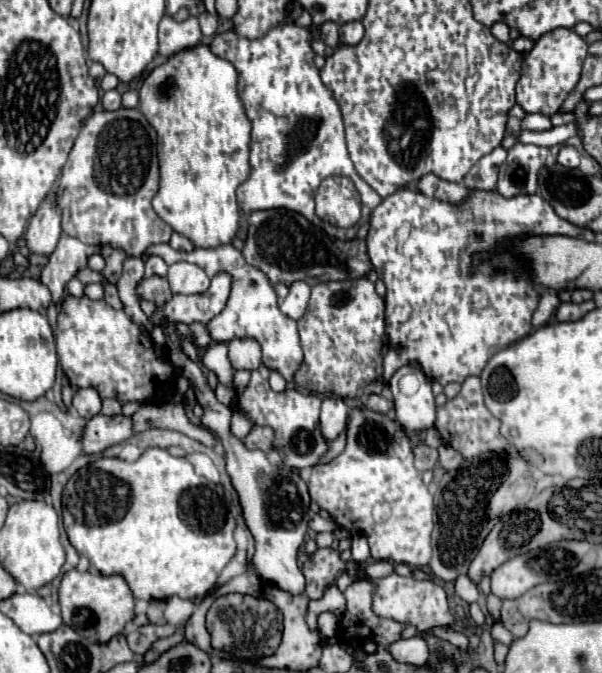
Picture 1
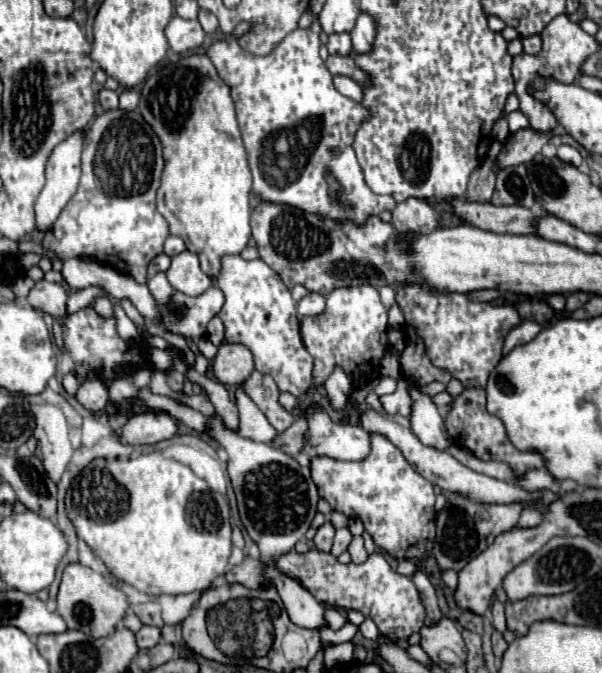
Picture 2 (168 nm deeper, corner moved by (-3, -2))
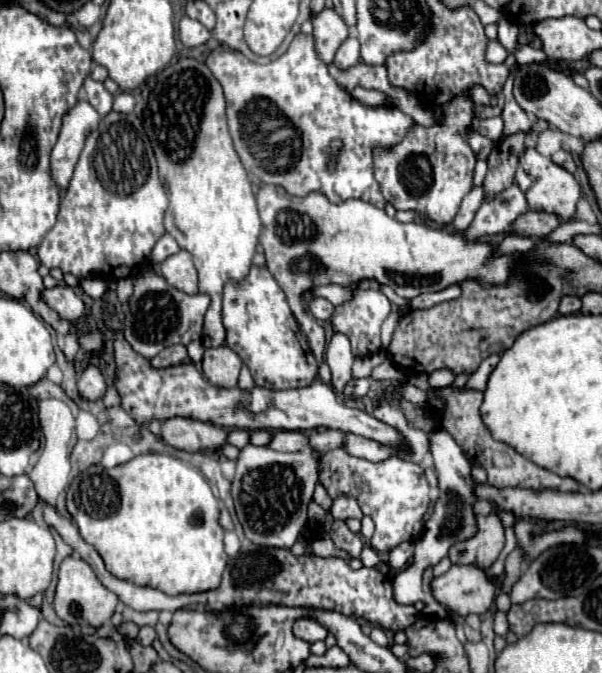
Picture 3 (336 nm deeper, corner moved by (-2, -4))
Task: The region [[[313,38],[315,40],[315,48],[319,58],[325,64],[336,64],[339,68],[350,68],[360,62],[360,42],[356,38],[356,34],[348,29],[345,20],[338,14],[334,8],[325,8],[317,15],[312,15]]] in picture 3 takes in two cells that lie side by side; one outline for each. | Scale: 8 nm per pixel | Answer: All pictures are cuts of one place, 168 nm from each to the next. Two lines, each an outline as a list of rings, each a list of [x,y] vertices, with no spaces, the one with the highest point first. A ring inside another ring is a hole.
[[[325,8],[317,15],[312,15],[313,38],[319,58],[325,64],[333,63],[335,51],[352,34],[345,20],[334,8]]]
[[[352,33],[335,51],[333,63],[339,68],[346,69],[355,66],[358,62],[360,62],[360,42],[356,34]]]

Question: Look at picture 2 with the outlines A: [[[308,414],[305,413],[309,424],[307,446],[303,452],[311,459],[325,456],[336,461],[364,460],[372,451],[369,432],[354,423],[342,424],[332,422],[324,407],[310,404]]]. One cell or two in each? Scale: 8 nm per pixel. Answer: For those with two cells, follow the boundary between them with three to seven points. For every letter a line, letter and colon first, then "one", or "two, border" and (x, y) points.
A: one

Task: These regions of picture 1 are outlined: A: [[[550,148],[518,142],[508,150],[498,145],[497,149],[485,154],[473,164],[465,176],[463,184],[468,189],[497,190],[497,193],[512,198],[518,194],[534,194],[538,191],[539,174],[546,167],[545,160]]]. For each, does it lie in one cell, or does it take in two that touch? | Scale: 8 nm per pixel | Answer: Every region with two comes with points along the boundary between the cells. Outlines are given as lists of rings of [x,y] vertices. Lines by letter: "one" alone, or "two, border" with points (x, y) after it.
A: two, border (508, 150), (504, 161), (498, 169), (496, 188)

